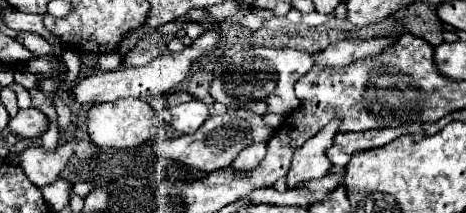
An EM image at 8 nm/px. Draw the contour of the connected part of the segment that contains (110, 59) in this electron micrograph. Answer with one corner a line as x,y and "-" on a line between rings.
115,51
115,53
105,53
105,55
99,55
97,57
97,67
83,67
81,65
81,75
87,75
87,73
97,73
97,71
109,71
109,69
119,69
121,65
121,55

